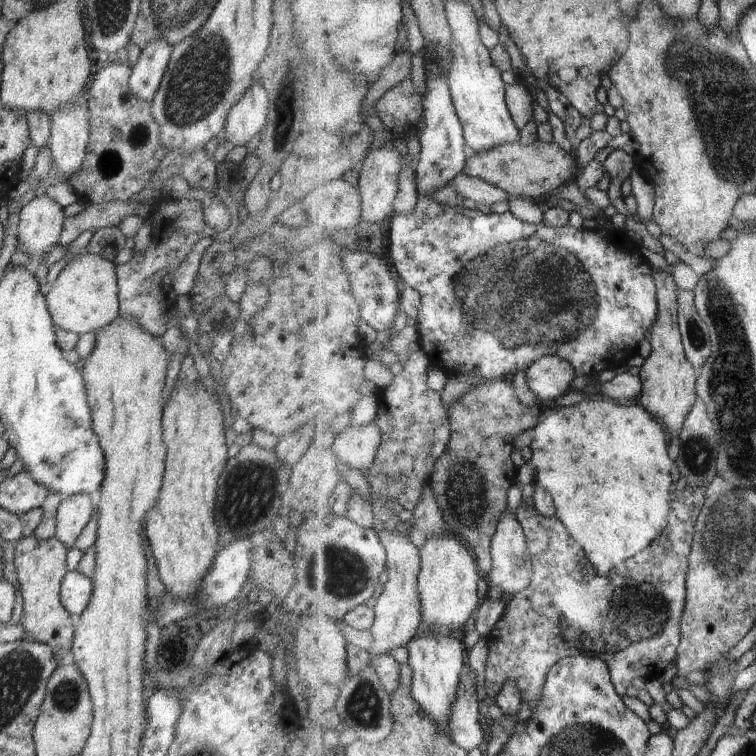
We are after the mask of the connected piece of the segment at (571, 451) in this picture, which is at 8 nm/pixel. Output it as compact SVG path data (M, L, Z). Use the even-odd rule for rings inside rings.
M586 399L578 406L550 410L548 420L534 431L538 434L530 447L534 448L532 462L536 460L534 464L538 464L540 470L540 484L552 492L558 504L557 516L584 546L602 576L610 576L618 564L644 552L663 536L674 508L672 472L676 462L670 458L664 426L643 404L637 401L634 406L626 406L612 400Z

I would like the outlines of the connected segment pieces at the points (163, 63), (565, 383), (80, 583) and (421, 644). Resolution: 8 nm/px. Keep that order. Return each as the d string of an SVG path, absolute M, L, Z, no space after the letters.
M164 39L145 44L129 76L128 86L137 99L152 102L166 72L172 49L173 46Z
M546 355L526 372L529 388L544 400L558 400L570 392L576 380L575 366L560 355Z
M68 571L62 579L60 598L70 614L81 614L86 610L93 593L93 582L78 571Z
M451 631L449 634L437 636L424 633L412 639L406 648L409 651L408 662L415 672L413 691L416 700L430 716L435 718L439 727L445 733L449 733L450 714L452 714L453 704L468 663L469 650L466 649L461 635Z

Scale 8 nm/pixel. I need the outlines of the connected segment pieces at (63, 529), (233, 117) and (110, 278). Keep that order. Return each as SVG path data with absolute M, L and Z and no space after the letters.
M88 493L63 496L57 505L55 537L69 550L93 515L94 506Z
M257 79L229 110L224 130L225 140L242 146L267 125L269 96Z
M84 251L64 266L44 295L53 324L80 336L96 332L119 315L118 291L115 264Z

